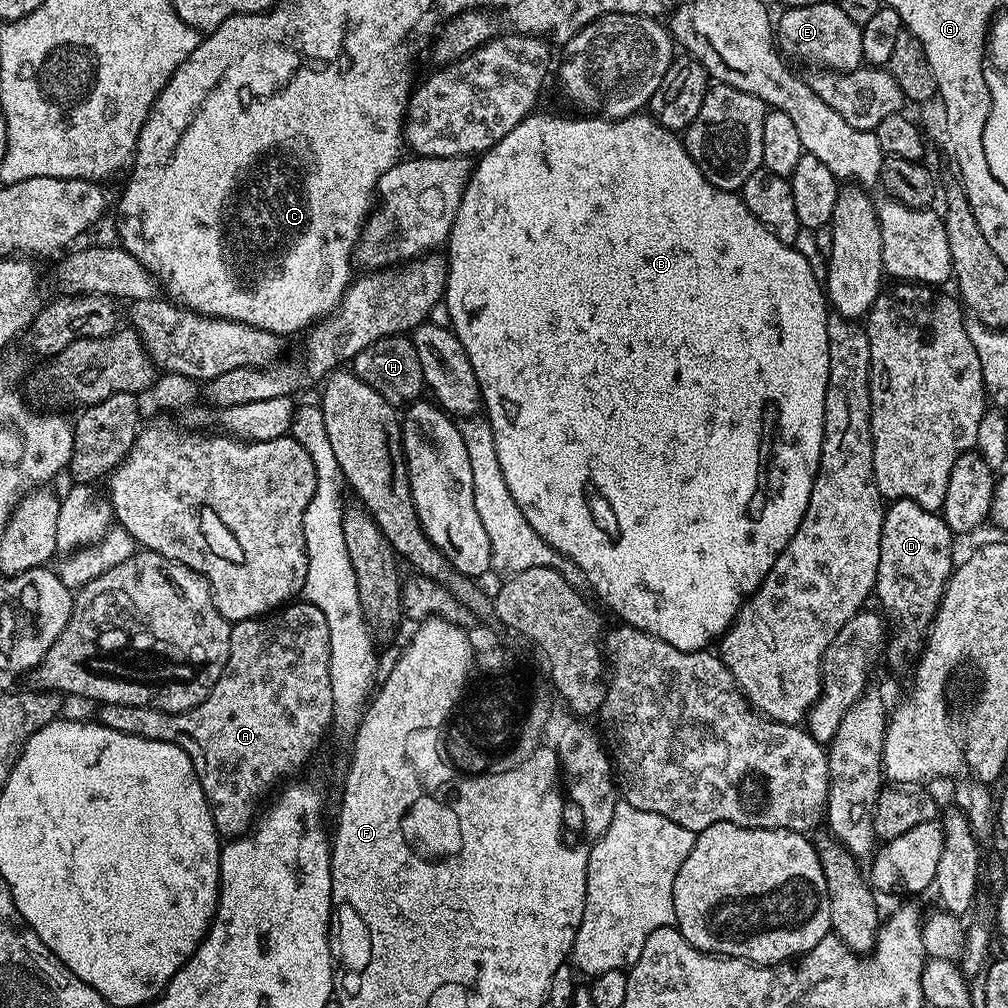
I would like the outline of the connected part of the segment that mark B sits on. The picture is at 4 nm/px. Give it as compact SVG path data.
M533 111L531 116L518 122L518 126L514 126L514 130L506 134L506 138L502 138L475 161L472 175L464 187L458 214L452 223L452 233L446 241L448 285L444 287L442 304L443 307L448 307L448 316L452 319L450 327L462 342L470 358L470 366L474 366L474 378L478 378L480 383L482 408L489 426L492 427L494 446L498 450L498 466L502 466L502 478L506 478L506 486L510 486L510 494L514 494L514 502L518 502L518 510L522 510L526 522L530 522L530 526L538 530L540 537L551 548L558 550L580 567L582 574L586 574L588 579L588 588L596 591L595 599L605 609L608 607L614 615L621 616L624 619L621 621L627 627L642 630L646 634L658 637L662 642L670 642L670 646L683 652L698 652L707 649L711 645L708 644L711 640L712 643L719 641L732 627L740 607L758 590L766 574L770 574L778 554L786 550L790 538L794 538L806 514L806 506L810 502L810 494L816 481L816 471L820 468L824 441L824 407L830 374L830 305L821 281L814 274L814 270L810 270L810 262L806 262L806 258L798 254L795 246L778 242L778 238L774 238L774 234L770 234L770 230L766 230L766 226L762 226L762 222L758 222L758 218L750 214L750 210L736 192L727 192L709 182L702 174L702 170L698 170L694 158L690 158L683 139L669 128L663 128L652 115L637 114L624 116L621 120L610 120L599 114L551 116L548 112L540 111Z

